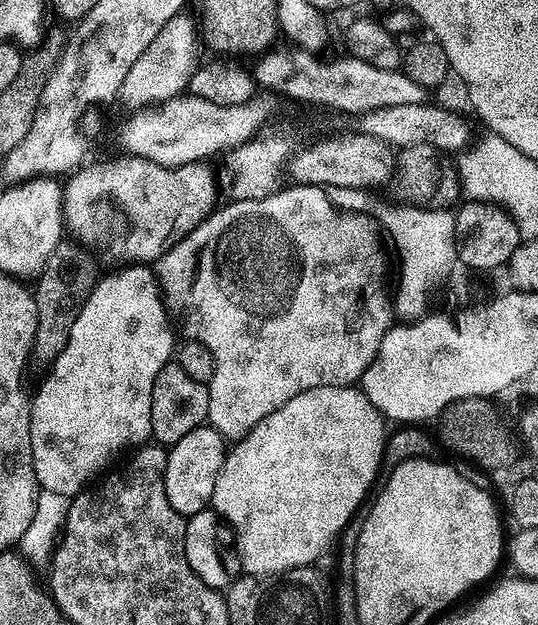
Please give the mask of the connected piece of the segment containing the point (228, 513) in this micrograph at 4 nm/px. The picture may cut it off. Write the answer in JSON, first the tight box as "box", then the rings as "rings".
{"box":[211,385,389,579],"rings":[[[349,385],[313,387],[313,391],[301,391],[301,395],[293,395],[293,399],[289,399],[281,407],[277,407],[277,411],[273,411],[273,415],[261,419],[261,423],[257,423],[257,427],[253,427],[253,431],[249,431],[245,436],[238,438],[228,448],[227,458],[221,467],[221,475],[217,479],[217,487],[213,487],[211,505],[233,534],[233,541],[239,554],[239,563],[244,574],[266,579],[315,563],[311,561],[317,560],[326,551],[327,544],[334,537],[336,540],[342,534],[343,528],[347,526],[351,516],[362,505],[363,496],[369,491],[369,487],[379,470],[379,465],[383,461],[383,448],[386,447],[389,436],[389,429],[386,427],[388,428],[383,414],[377,411],[377,407],[373,407],[373,403],[369,403],[369,399],[364,395],[362,388]]]}

